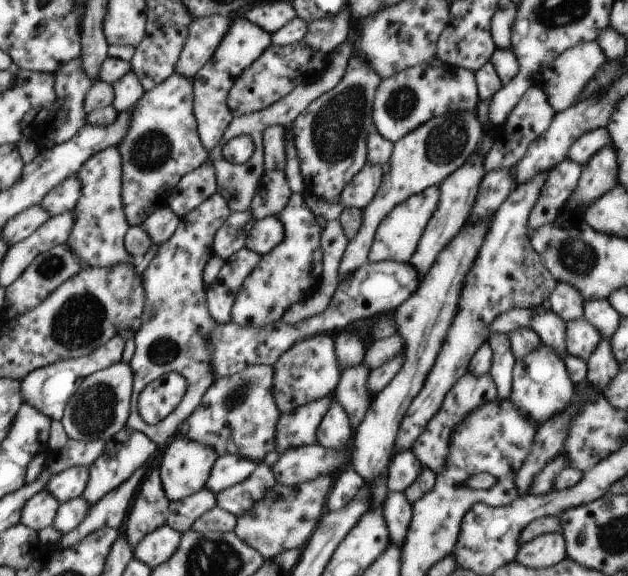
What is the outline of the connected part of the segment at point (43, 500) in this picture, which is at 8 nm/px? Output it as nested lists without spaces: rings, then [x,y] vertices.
[[[39,491],[25,503],[21,511],[20,523],[38,532],[53,524],[59,501],[49,495],[49,491]]]

